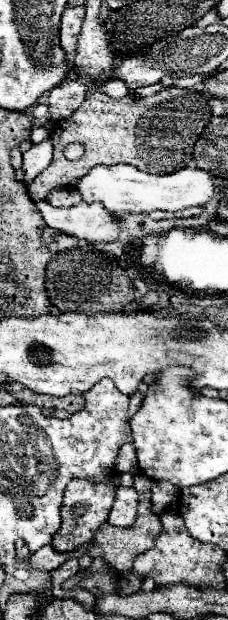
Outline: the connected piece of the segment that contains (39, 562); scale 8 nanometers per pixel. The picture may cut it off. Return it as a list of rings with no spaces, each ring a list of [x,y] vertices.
[[[46,545],[44,549],[40,549],[40,551],[36,551],[36,553],[30,555],[28,565],[30,565],[30,569],[38,569],[38,571],[54,571],[66,559],[70,559],[70,557],[82,557],[82,555],[84,555],[84,549],[78,549],[76,553],[70,553],[68,557],[60,557],[60,553],[56,553],[50,545]]]

